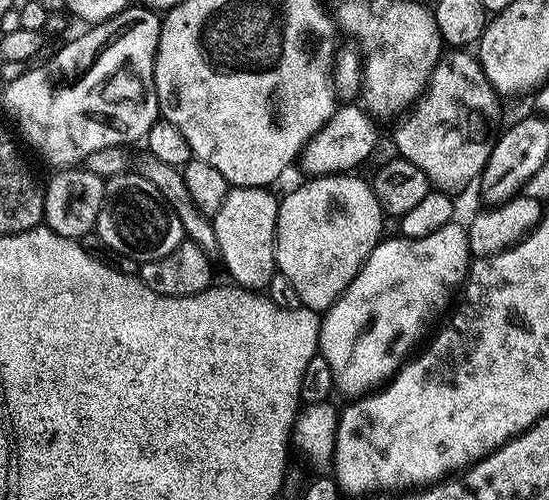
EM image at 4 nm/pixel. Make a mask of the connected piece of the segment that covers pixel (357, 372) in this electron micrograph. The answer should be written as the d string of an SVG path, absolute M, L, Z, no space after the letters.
M453 222L426 234L426 238L405 240L381 239L366 258L358 274L346 286L343 294L323 313L320 321L319 355L330 362L334 374L335 391L345 392L348 398L359 398L392 379L409 359L412 347L428 328L428 323L452 300L452 291L463 285L470 267L468 230L463 224Z

